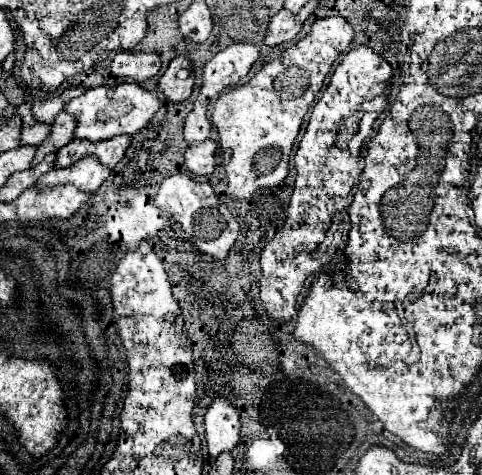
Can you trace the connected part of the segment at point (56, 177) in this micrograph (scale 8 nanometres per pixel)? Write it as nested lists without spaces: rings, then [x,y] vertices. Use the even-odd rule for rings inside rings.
[[[85,157],[67,169],[51,169],[49,173],[41,175],[37,181],[37,189],[57,187],[57,185],[75,185],[83,193],[93,193],[99,185],[109,177],[109,169],[97,163],[95,157]]]

